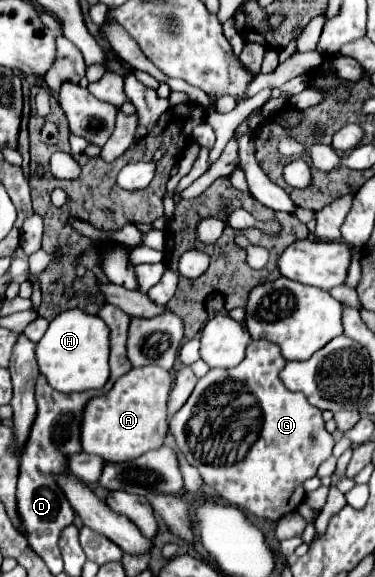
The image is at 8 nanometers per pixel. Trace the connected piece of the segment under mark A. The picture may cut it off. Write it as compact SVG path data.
M142 366L142 368L132 368L128 374L120 376L114 384L114 388L104 394L96 396L88 402L82 418L82 448L88 454L102 456L106 462L128 462L134 460L136 456L142 456L144 452L156 450L164 444L166 432L168 432L168 396L172 390L172 376L164 368L156 366Z

